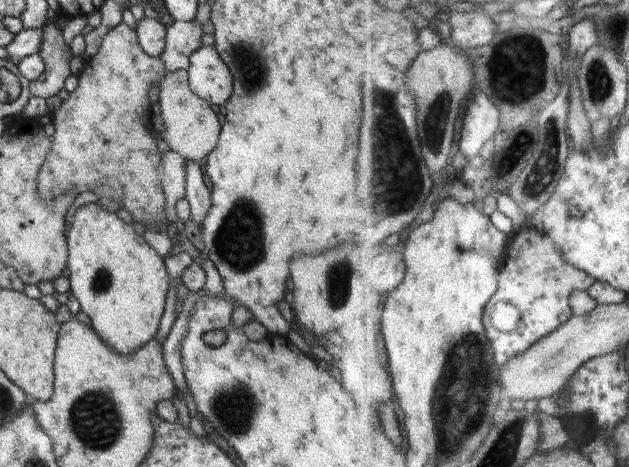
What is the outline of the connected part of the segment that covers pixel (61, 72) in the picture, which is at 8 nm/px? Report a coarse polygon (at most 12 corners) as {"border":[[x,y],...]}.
{"border":[[44,28],[38,54],[46,80],[29,81],[31,96],[65,88],[72,52],[62,32]]}

